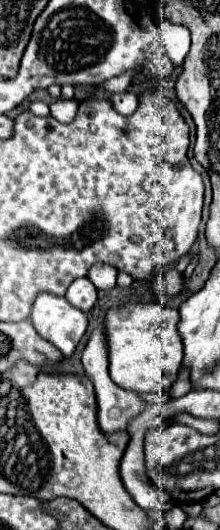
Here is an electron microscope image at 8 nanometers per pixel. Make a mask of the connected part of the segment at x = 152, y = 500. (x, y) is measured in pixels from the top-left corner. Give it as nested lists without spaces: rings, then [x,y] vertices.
[[[149,406],[137,422],[129,424],[129,444],[127,450],[121,458],[121,480],[133,500],[143,508],[143,510],[171,510],[175,504],[165,498],[163,490],[153,486],[149,482],[149,476],[145,474],[145,454],[143,454],[143,438],[145,438],[145,426],[151,422],[151,418],[157,414],[157,406]]]

